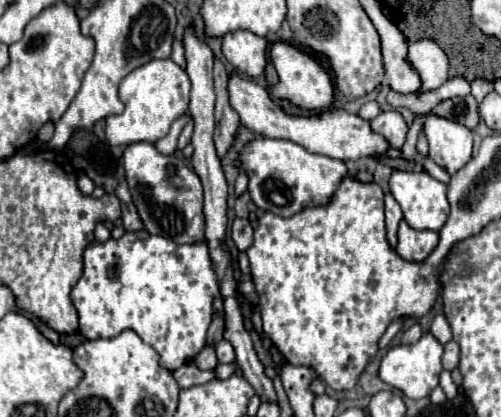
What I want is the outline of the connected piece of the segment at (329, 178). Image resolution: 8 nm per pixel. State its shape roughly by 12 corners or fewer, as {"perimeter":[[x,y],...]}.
{"perimeter":[[290,140],[248,144],[258,208],[290,218],[330,204],[342,160]]}

